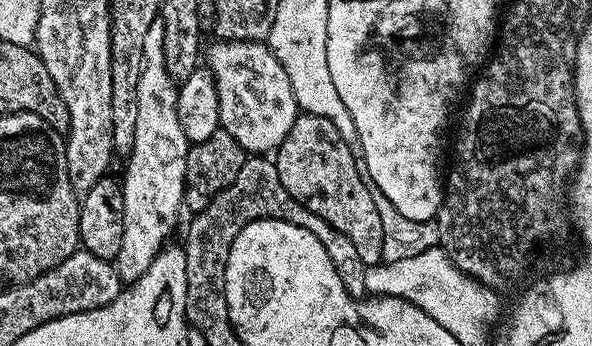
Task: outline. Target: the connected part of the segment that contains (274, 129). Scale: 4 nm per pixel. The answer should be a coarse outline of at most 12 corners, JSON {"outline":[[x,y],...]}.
{"outline":[[269,45],[206,50],[221,129],[248,154],[275,151],[300,104]]}

